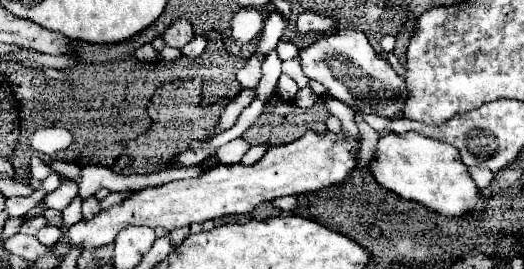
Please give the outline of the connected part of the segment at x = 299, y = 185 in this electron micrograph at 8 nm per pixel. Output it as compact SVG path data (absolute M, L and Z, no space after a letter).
M306 131L298 141L270 147L268 153L254 165L218 165L206 169L200 177L194 179L136 191L122 203L102 211L94 219L72 225L66 237L72 245L82 245L84 249L90 249L112 243L116 235L128 225L146 225L152 229L164 227L172 231L188 223L204 223L228 215L246 215L264 201L274 201L284 195L318 191L322 187L342 183L358 163L358 149L358 137L352 137L344 131L340 135L332 131Z

